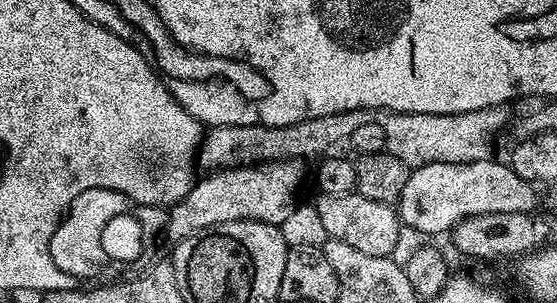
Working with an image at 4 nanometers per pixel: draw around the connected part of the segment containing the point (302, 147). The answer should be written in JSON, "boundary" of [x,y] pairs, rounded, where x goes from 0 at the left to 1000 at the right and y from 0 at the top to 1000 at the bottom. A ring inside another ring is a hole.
{"boundary":[[[619,366],[596,373],[589,386],[548,393],[515,419],[469,419],[460,413],[395,413],[375,422],[364,442],[354,535],[370,558],[404,558],[408,551],[445,551],[467,538],[488,538],[501,525],[539,525],[557,531],[562,512],[578,518],[607,469],[627,462],[632,426],[655,406],[673,403],[668,366]]]}

